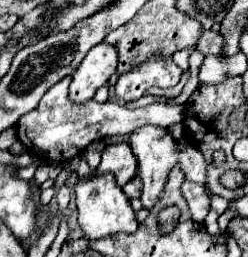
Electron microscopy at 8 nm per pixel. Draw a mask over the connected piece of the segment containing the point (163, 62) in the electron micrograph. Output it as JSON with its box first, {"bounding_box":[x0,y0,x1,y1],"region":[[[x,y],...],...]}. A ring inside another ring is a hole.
{"bounding_box":[116,59,182,103],"region":[[[158,59],[140,65],[140,69],[134,69],[126,75],[122,75],[116,81],[116,99],[120,103],[130,103],[146,95],[148,89],[160,87],[160,89],[170,89],[176,87],[180,81],[182,69],[172,63],[172,59]]]}

